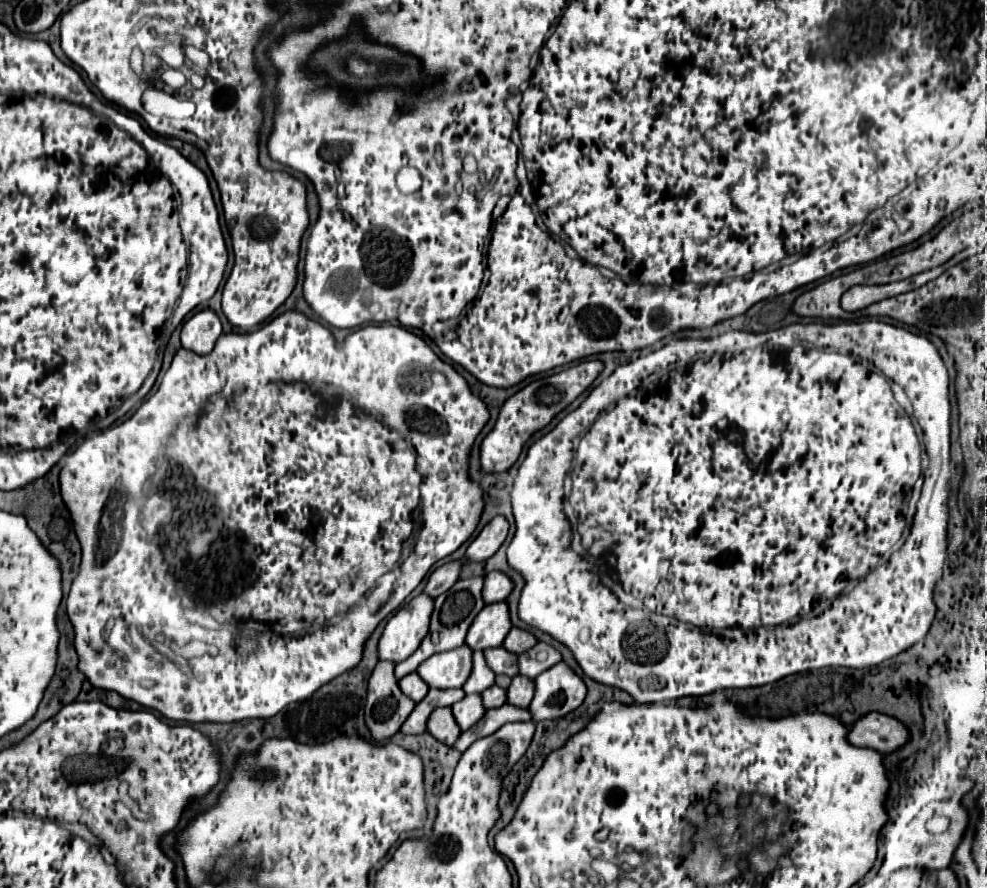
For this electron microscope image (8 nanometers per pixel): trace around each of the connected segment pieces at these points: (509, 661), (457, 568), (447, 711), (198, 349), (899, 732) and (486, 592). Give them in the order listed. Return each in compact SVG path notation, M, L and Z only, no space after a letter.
M499 646L499 648L487 648L487 650L485 650L485 658L487 658L489 668L491 668L495 674L507 674L509 678L513 678L513 676L519 674L517 654L505 650L503 646Z
M463 558L463 560L451 560L451 562L439 566L439 568L431 574L431 578L429 578L427 586L425 586L425 594L437 598L439 594L447 592L447 590L459 580L463 562L465 562L465 558Z
M437 708L431 712L431 718L427 722L427 730L439 738L439 742L453 746L461 734L461 728L457 726L451 708Z
M201 310L191 316L181 330L181 344L195 354L209 354L221 336L221 320L213 310Z
M867 714L849 732L849 742L863 748L873 748L881 754L891 754L905 746L909 730L887 714Z
M489 572L485 576L485 586L483 586L483 600L485 604L491 602L501 602L513 592L513 582L507 574L503 572Z

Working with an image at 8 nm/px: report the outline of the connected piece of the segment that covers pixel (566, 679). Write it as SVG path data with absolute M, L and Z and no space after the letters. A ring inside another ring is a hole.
M559 662L535 678L535 698L529 706L533 722L563 718L585 700L585 682L565 664Z

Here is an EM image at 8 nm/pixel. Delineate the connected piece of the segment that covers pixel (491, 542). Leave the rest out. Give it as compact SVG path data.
M495 516L481 532L479 536L469 544L467 548L467 560L471 562L483 562L491 558L501 544L505 542L509 532L509 522L503 516Z

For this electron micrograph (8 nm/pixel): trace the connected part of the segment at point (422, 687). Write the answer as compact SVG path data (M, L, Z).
M411 672L403 680L399 680L399 686L401 686L403 694L407 694L409 698L413 698L415 702L421 702L425 698L427 690L429 690L427 682L417 672Z

